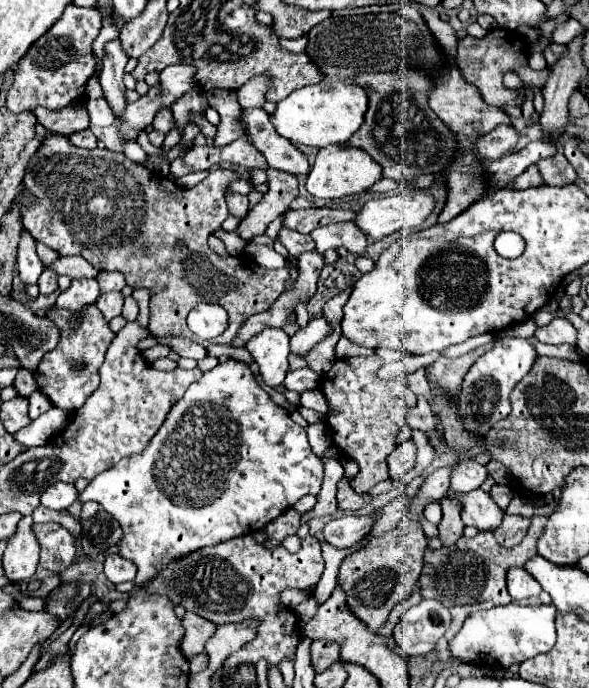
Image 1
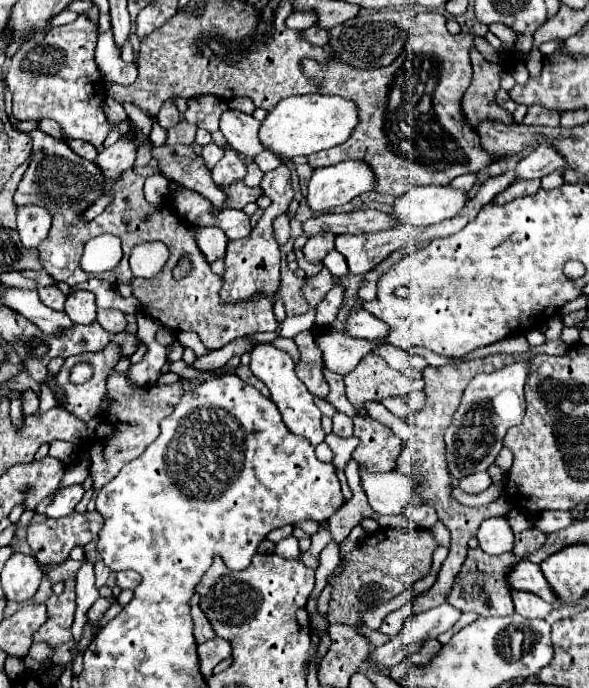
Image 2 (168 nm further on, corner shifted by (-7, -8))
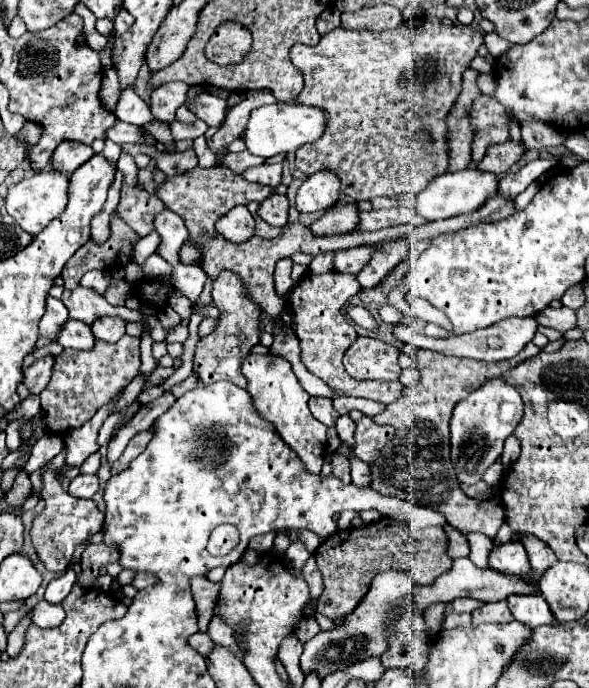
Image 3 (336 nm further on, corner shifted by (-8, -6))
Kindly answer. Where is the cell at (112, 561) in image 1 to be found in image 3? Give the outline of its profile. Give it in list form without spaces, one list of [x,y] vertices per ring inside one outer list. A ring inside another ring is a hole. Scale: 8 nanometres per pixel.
[[[137,572],[131,584],[133,584],[133,586],[135,586],[137,590],[141,590],[141,588],[147,588],[147,586],[151,586],[151,584],[155,584],[155,582],[157,582],[157,578],[155,578],[153,574],[145,574],[145,572]]]

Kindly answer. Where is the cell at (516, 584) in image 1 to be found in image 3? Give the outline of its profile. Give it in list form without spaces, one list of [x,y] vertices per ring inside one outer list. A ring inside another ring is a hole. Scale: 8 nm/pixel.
[[[521,594],[521,596],[509,596],[509,610],[515,620],[537,628],[543,624],[551,624],[555,620],[547,600],[541,594]]]

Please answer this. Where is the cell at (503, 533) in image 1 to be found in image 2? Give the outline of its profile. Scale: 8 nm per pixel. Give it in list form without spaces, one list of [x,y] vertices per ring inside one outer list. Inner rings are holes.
[[[538,528],[524,530],[524,532],[516,534],[516,548],[514,548],[514,554],[516,554],[518,558],[526,558],[528,554],[536,552],[544,542],[546,542],[546,534],[540,532]]]

